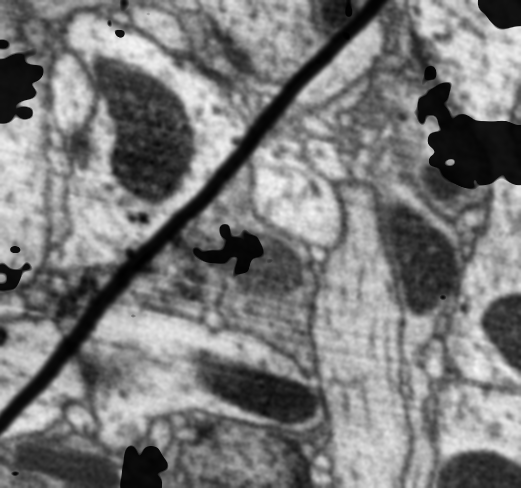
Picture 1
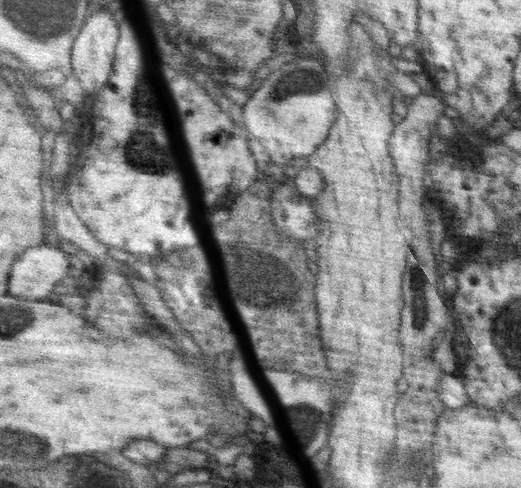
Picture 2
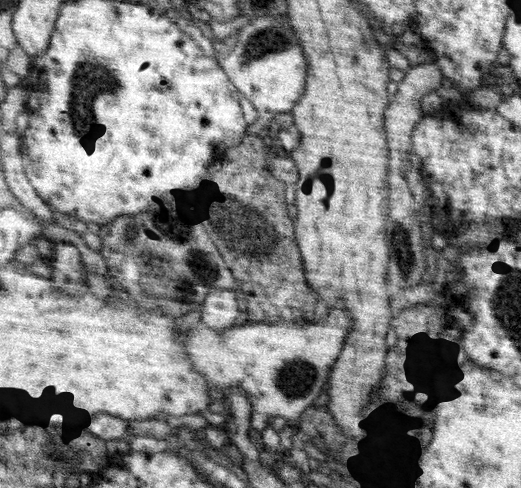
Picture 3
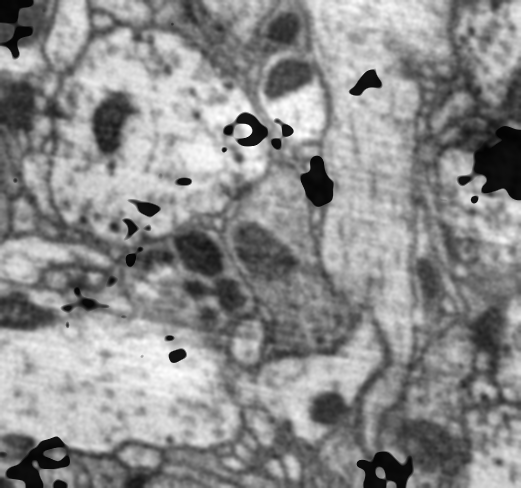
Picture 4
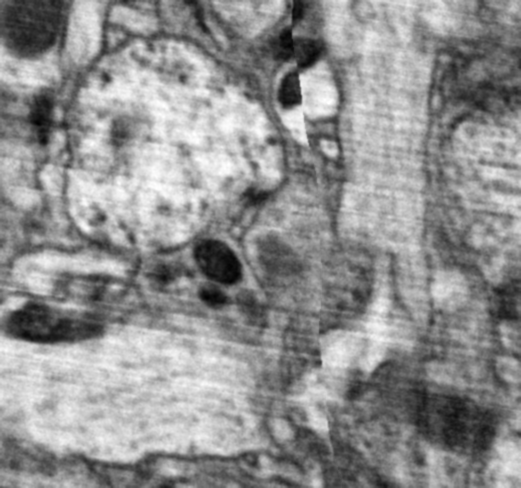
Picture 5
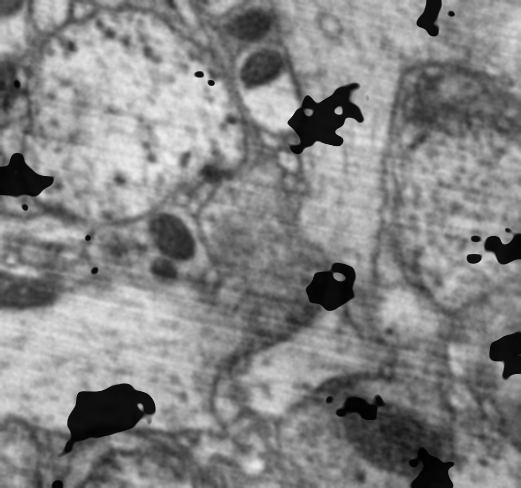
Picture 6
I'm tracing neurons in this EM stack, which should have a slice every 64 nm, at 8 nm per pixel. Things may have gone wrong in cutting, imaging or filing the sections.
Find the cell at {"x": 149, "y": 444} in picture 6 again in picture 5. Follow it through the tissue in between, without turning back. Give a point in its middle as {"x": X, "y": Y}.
{"x": 175, "y": 469}

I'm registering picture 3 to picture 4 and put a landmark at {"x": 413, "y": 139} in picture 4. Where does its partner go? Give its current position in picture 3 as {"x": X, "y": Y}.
{"x": 386, "y": 108}

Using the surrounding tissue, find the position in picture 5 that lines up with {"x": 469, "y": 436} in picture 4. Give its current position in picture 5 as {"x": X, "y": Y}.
{"x": 489, "y": 408}

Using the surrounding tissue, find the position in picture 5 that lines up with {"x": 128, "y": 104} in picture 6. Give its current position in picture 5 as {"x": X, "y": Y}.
{"x": 167, "y": 131}

